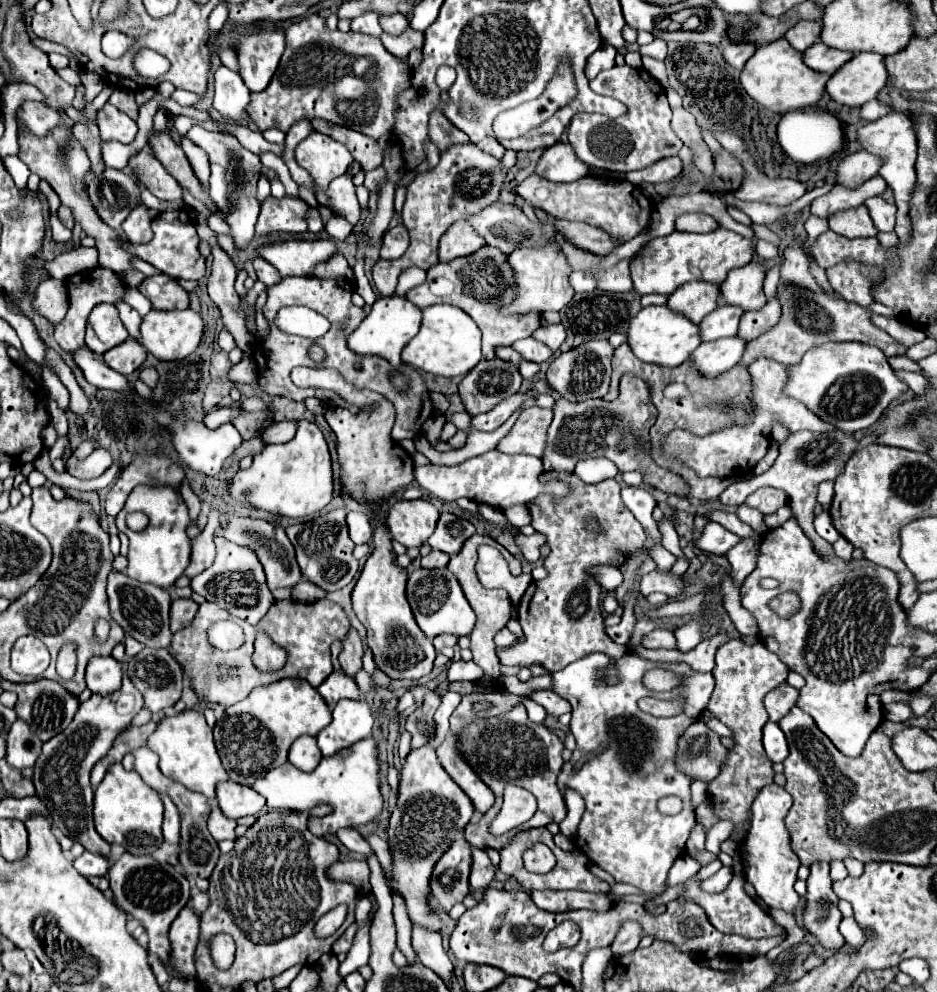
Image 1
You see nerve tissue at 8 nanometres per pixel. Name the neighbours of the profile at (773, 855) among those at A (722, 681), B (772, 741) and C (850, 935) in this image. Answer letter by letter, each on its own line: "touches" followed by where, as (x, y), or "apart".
A: touches (758, 792)
B: apart
C: apart

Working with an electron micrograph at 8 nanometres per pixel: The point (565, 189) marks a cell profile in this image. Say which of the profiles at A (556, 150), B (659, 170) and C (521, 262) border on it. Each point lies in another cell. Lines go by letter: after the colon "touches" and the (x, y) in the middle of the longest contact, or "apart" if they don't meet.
A: touches (559, 181)
B: touches (632, 184)
C: apart

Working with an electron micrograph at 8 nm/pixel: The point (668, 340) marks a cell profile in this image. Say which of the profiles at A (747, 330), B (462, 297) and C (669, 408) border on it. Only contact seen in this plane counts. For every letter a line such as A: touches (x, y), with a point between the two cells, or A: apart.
A: apart
B: apart
C: touches (653, 363)

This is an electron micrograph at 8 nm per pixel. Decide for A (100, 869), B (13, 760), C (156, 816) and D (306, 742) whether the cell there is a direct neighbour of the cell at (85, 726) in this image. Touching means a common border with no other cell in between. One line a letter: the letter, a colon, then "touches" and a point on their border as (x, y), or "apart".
A: touches (98, 853)
B: touches (38, 756)
C: touches (93, 822)
D: apart

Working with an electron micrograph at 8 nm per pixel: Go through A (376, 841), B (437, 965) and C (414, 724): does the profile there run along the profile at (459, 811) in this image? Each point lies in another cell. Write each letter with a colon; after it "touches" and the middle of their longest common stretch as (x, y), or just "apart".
A: touches (391, 856)
B: touches (425, 927)
C: touches (421, 747)

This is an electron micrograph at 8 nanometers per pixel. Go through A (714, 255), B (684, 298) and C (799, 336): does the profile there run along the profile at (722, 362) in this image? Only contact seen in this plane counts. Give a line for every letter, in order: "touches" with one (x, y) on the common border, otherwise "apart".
A: apart
B: apart
C: touches (744, 351)

